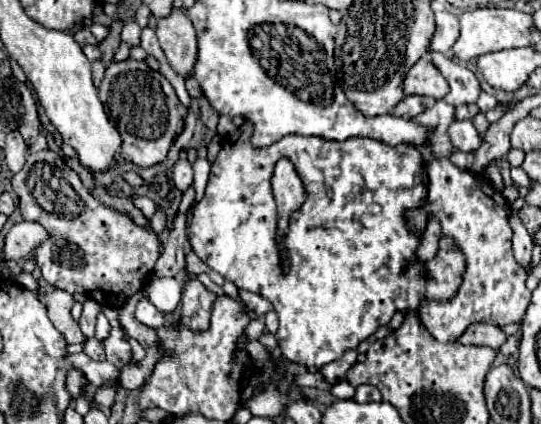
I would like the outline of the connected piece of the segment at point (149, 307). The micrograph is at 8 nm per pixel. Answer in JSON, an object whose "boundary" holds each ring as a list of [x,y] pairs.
{"boundary":[[[142,299],[136,307],[136,319],[140,323],[144,323],[146,327],[162,327],[164,325],[164,315],[148,301],[148,299]]]}

